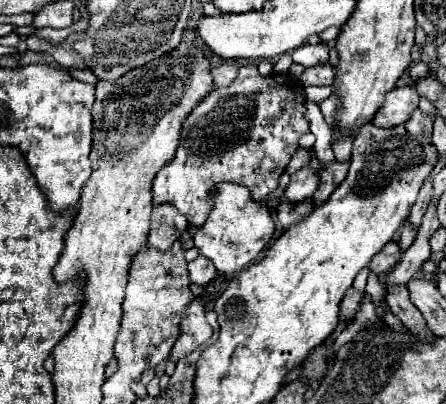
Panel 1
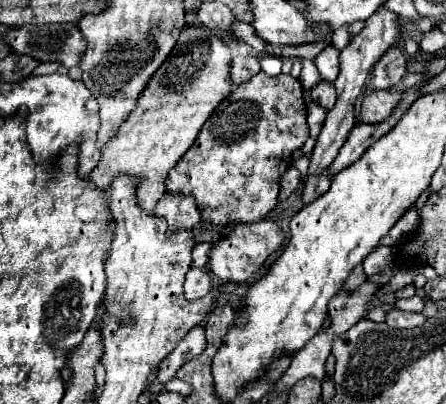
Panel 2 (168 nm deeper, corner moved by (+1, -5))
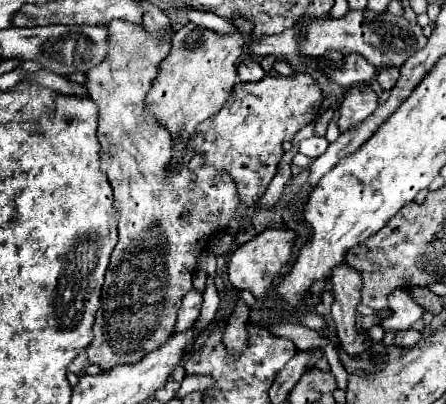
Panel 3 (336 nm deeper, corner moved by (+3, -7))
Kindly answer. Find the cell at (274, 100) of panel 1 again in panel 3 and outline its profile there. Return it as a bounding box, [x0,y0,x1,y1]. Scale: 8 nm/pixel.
[189,71,323,205]

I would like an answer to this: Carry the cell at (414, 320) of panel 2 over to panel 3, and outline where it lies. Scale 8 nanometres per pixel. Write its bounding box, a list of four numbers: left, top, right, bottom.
[383,329,421,347]

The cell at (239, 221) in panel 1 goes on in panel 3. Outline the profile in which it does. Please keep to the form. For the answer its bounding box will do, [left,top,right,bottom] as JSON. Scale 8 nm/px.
[229,229,297,299]

